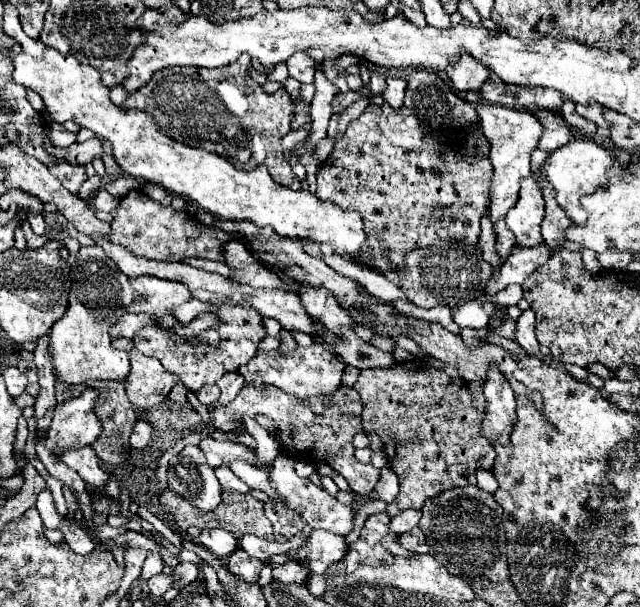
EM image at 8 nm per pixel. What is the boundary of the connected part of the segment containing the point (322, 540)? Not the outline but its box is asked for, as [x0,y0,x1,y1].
[296,531,348,573]

